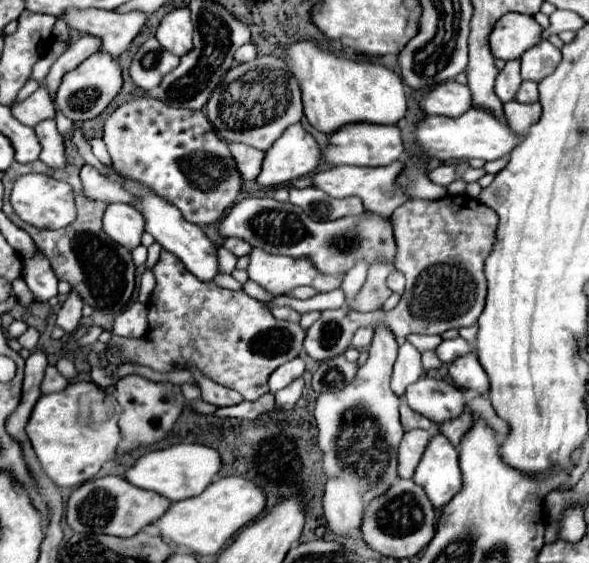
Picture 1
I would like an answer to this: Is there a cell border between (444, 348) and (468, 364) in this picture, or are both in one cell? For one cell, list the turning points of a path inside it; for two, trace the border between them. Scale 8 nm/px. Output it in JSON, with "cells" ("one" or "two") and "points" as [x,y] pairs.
{"cells":"two","points":[[446,368],[460,356],[475,351]]}

